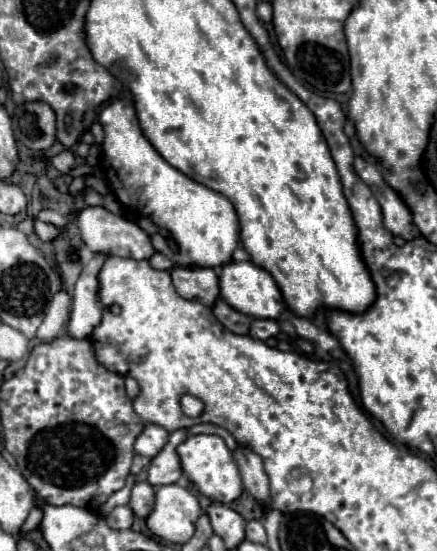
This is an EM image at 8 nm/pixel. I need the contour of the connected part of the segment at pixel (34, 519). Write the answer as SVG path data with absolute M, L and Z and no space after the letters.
M36 506L36 508L30 510L30 514L28 514L28 518L26 518L24 526L22 526L22 532L34 530L40 524L40 520L42 520L42 510L40 510L40 506Z

